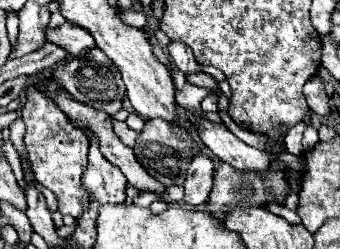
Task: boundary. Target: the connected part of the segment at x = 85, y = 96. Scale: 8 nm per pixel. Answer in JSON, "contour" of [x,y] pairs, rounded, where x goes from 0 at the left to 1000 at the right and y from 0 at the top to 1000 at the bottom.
{"contour":[[[294,193],[241,209],[241,225],[218,225],[206,241],[188,241],[182,257],[165,257],[153,313],[171,321],[176,345],[194,369],[206,369],[206,386],[218,386],[218,402],[229,402],[229,410],[306,442],[324,466],[341,458],[347,442],[359,442],[359,410],[365,410],[365,378],[371,378],[359,305],[353,305],[347,273],[335,273],[335,249]]]}

